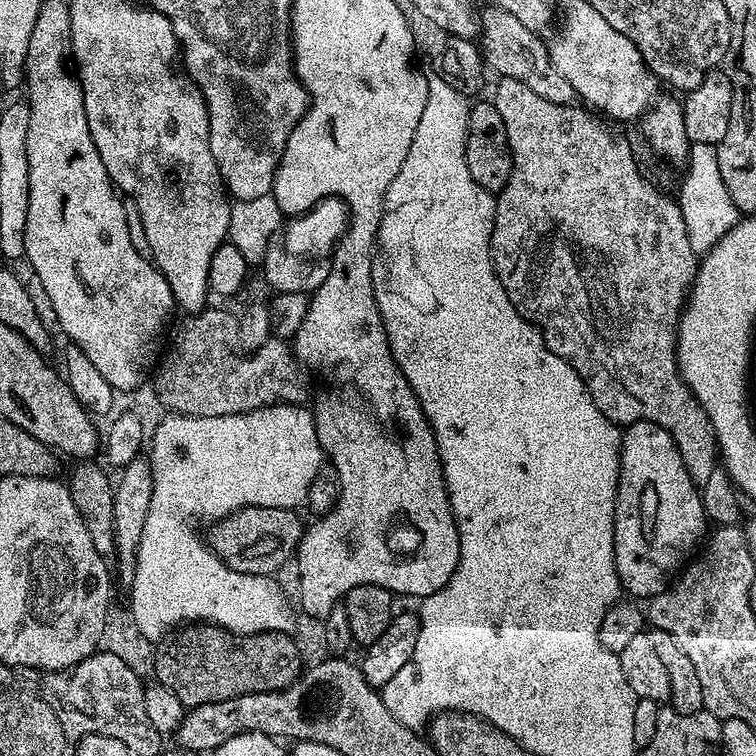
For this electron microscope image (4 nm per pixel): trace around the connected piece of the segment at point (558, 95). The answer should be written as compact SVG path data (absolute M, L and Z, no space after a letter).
M485 7L479 13L479 18L478 47L485 65L491 71L493 68L497 77L514 78L522 82L522 86L530 86L534 94L555 104L571 104L577 99L574 86L570 86L570 82L566 82L566 78L558 74L554 62L548 56L547 43L537 33L526 30L526 26L522 26L522 22L514 18L514 14L506 14L506 10L501 8Z

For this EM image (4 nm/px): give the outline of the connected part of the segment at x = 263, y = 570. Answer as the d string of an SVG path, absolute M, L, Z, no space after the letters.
M243 508L232 512L222 520L215 521L211 525L212 529L209 530L208 536L206 532L206 543L226 567L251 576L272 576L287 560L289 563L295 557L296 547L304 536L305 525L300 524L296 515L297 513L290 508Z

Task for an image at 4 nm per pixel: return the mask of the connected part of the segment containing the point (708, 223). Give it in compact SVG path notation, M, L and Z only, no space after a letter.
M692 144L686 161L688 169L680 184L678 203L686 222L686 234L690 238L690 250L697 254L709 252L741 219L740 209L734 206L726 182L722 182L722 170L718 170L718 154L715 144Z

